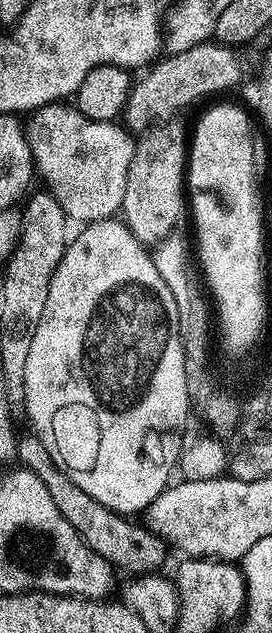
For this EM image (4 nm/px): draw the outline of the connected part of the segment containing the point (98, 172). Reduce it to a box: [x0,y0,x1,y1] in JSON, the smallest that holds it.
[26,103,138,226]

